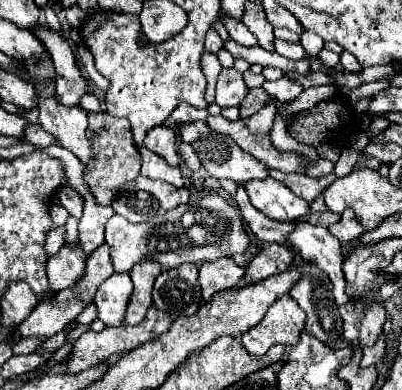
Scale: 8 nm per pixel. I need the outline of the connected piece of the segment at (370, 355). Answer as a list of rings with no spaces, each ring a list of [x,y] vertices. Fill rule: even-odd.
[[[379,335],[377,343],[373,347],[367,347],[363,349],[363,359],[361,359],[361,367],[369,367],[369,365],[375,365],[385,353],[385,337]]]

